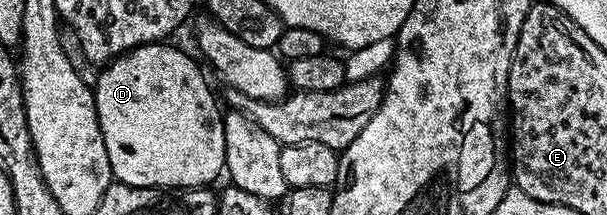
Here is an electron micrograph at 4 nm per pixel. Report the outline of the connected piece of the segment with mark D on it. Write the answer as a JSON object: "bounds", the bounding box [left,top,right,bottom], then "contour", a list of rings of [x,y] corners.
{"bounds":[92,43,224,189],"contour":[[[155,43],[121,53],[99,72],[102,74],[98,82],[92,85],[96,115],[108,151],[110,172],[117,184],[137,189],[196,189],[213,186],[213,181],[223,176],[224,113],[218,110],[218,101],[202,74],[203,66],[199,65],[184,50],[173,49],[170,43]]]}

